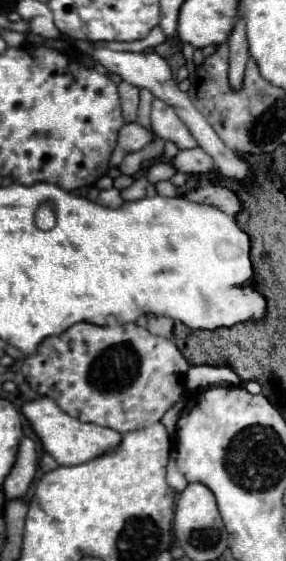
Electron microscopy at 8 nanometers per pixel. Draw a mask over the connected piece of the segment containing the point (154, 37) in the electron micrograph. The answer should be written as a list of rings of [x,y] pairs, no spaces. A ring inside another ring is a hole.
[[[156,26],[142,40],[134,42],[104,42],[102,44],[115,51],[142,52],[149,48],[155,48],[165,40],[166,37],[162,29]]]

